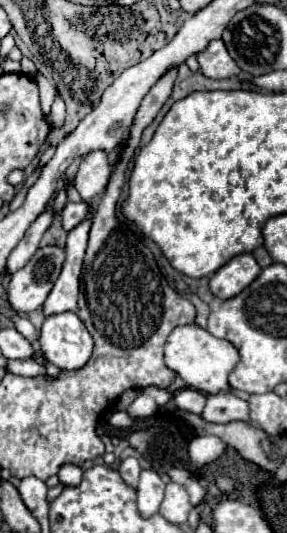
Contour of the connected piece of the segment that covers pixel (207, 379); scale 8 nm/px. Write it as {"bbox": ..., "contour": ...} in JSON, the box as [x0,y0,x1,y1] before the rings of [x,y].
{"bbox":[165,324,239,394],"contour":[[[189,324],[189,326],[177,326],[165,344],[165,364],[177,372],[183,382],[189,388],[201,390],[205,394],[217,394],[217,392],[231,392],[231,384],[229,384],[229,374],[233,372],[233,368],[239,362],[239,352],[237,348],[221,338],[215,338],[213,334],[209,334],[207,330],[203,330],[197,324]]]}

